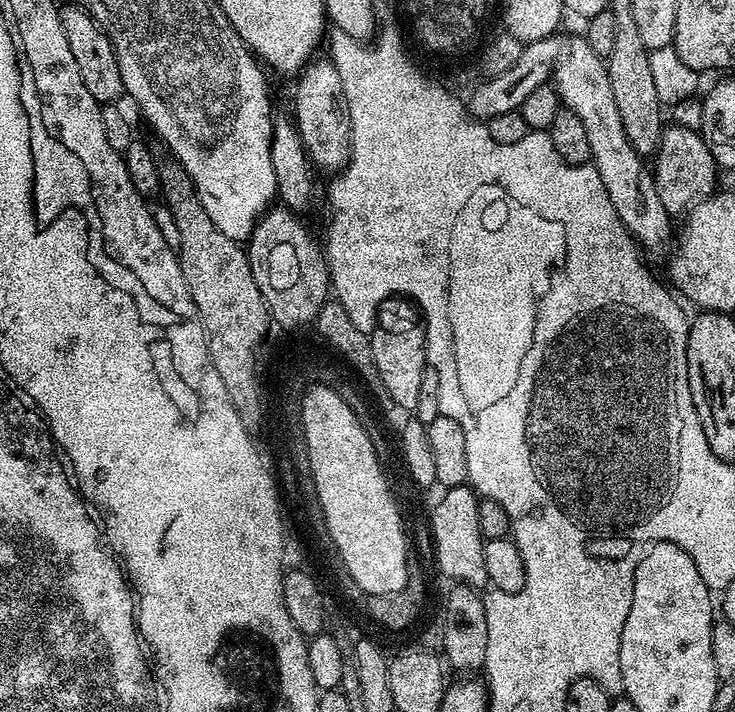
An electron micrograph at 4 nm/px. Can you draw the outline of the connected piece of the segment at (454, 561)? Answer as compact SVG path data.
M461 486L447 489L446 498L436 502L433 507L436 513L434 520L433 544L440 545L437 555L443 575L469 586L482 586L488 584L486 574L486 558L484 557L484 535L478 526L478 506L480 500L471 487Z

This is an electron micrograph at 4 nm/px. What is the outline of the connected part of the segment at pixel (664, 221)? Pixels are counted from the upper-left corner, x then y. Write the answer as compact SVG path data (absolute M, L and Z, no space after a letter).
M580 36L573 41L570 40L566 55L556 71L553 72L553 83L556 92L560 96L563 107L571 110L583 122L586 131L586 138L589 139L591 150L591 164L598 170L599 177L602 178L602 184L607 190L611 205L614 206L618 218L626 226L631 235L638 241L641 249L656 252L666 243L672 232L672 217L669 215L662 200L658 196L655 177L651 171L644 166L645 161L640 157L626 138L622 127L622 120L619 117L618 106L615 105L614 92L610 87L608 68L603 57L594 54L585 37Z

